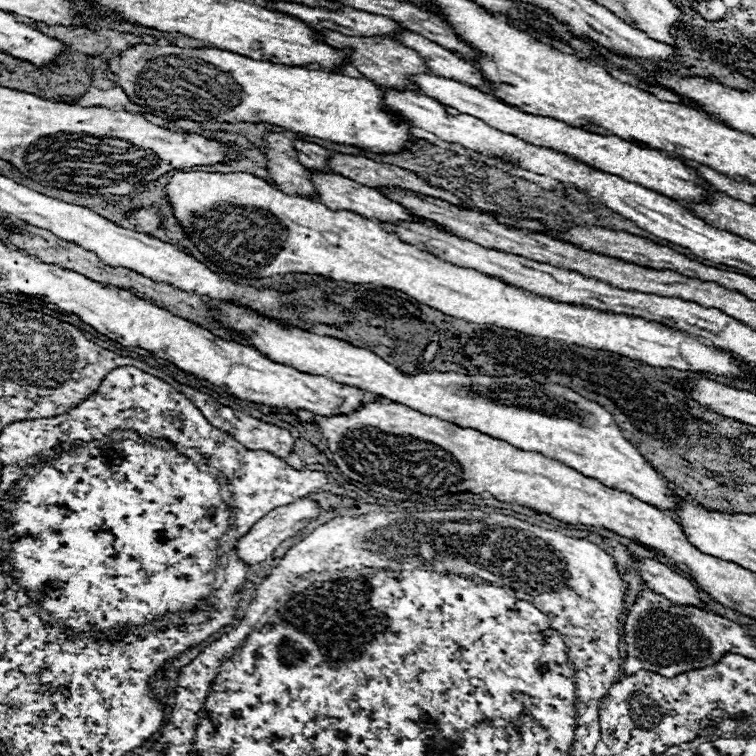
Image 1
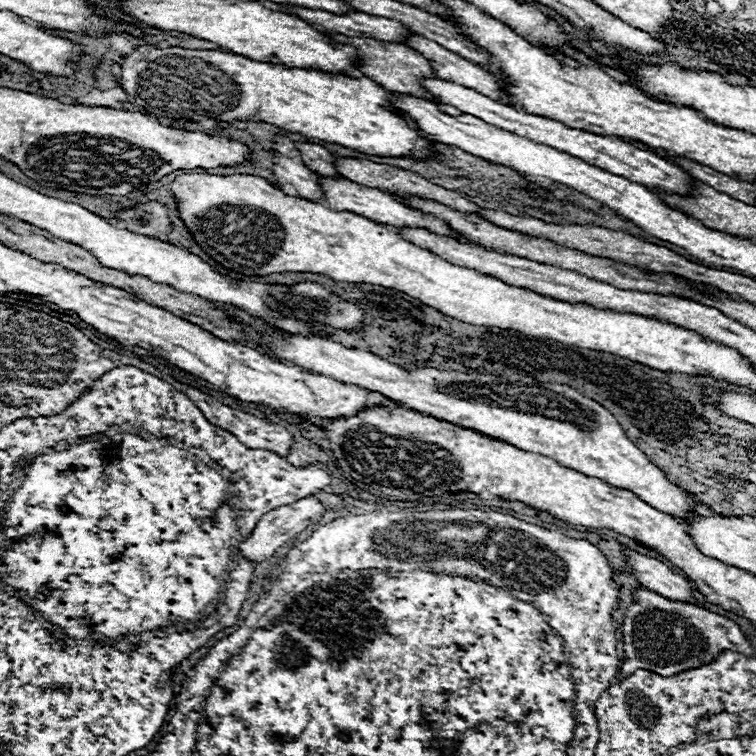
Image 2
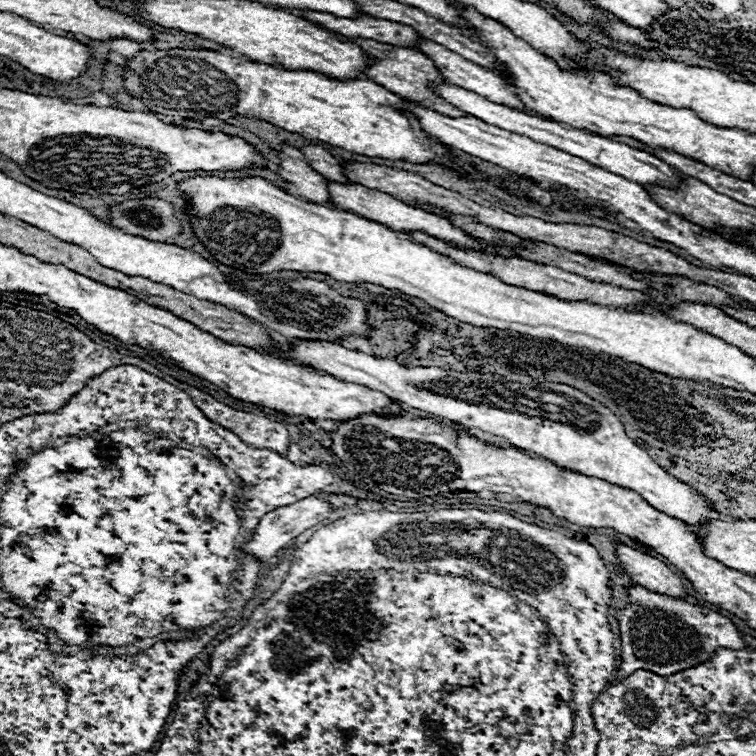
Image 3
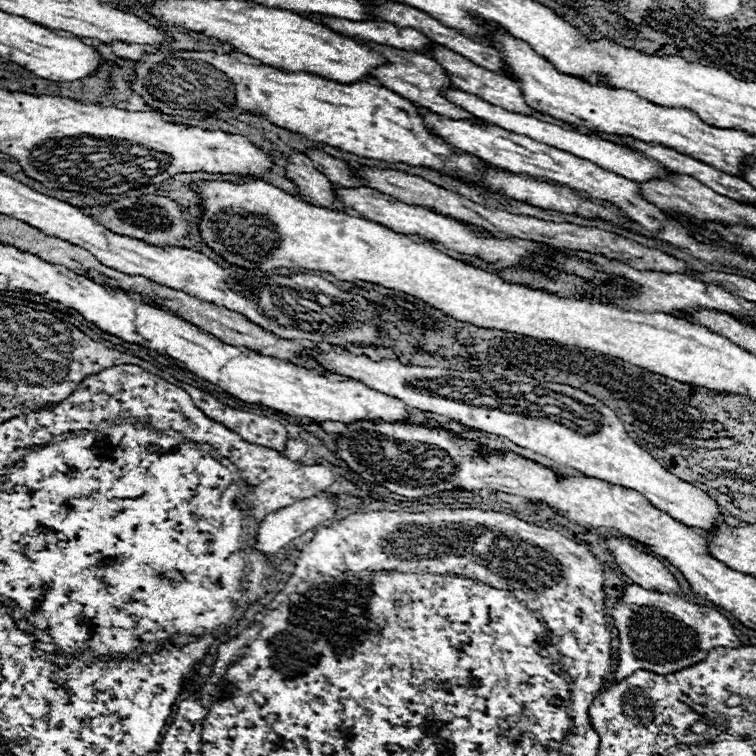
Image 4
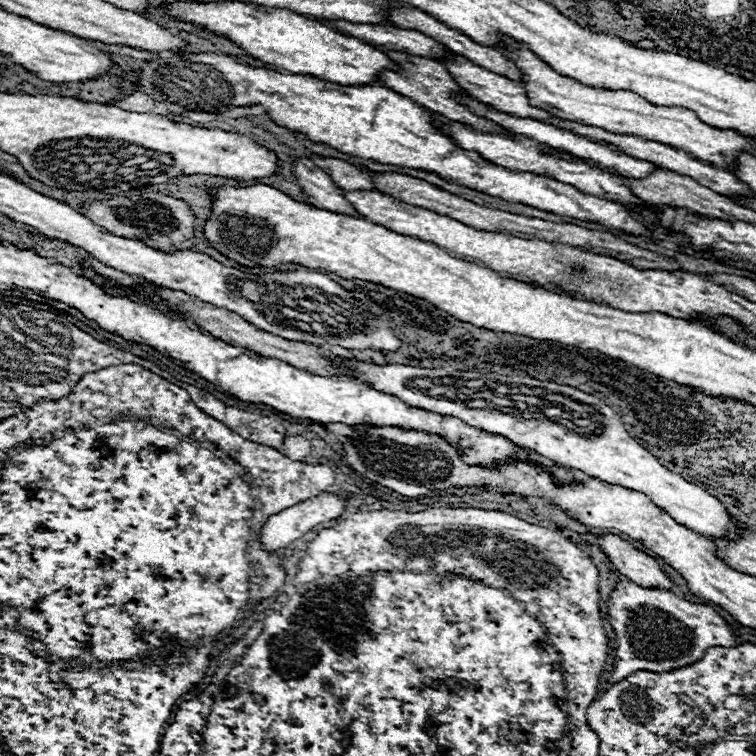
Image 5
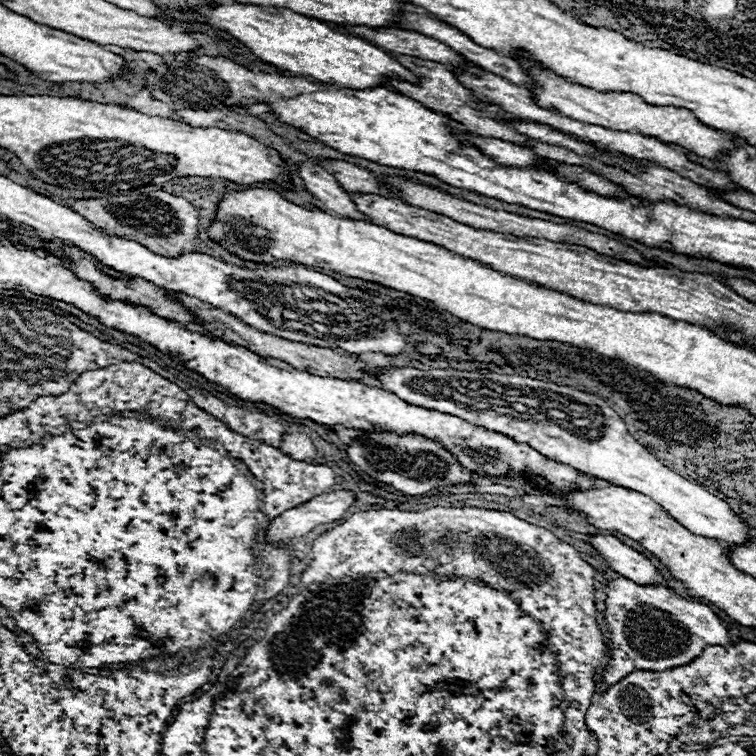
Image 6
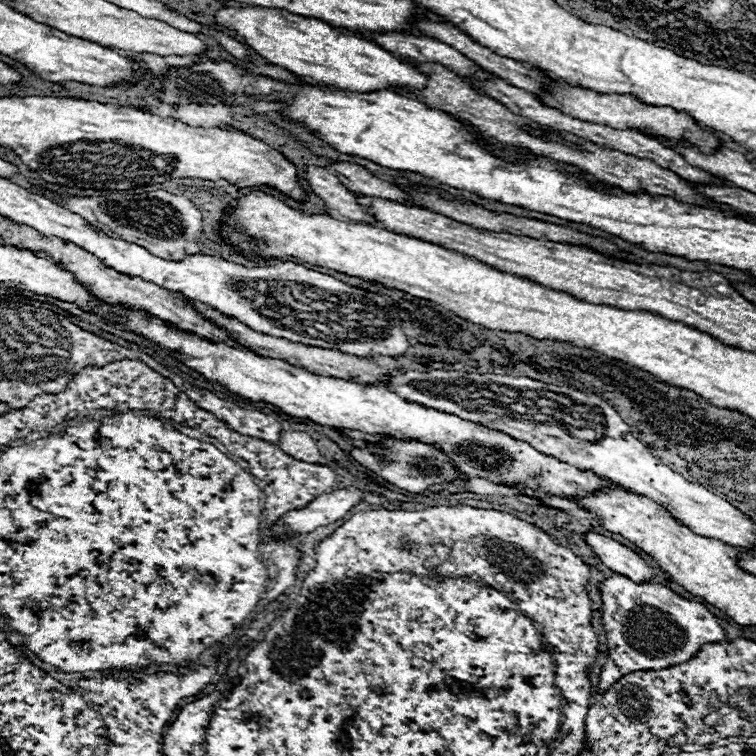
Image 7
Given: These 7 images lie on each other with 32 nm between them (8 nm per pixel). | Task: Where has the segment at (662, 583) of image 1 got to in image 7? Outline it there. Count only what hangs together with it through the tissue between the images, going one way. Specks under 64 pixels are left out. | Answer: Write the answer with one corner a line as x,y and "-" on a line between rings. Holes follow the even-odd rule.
586,532
586,544
592,548
592,552
616,574
624,574
626,578
644,584
644,582
654,582
654,570
652,566
634,550
628,546
620,544
614,538
596,534
596,532

